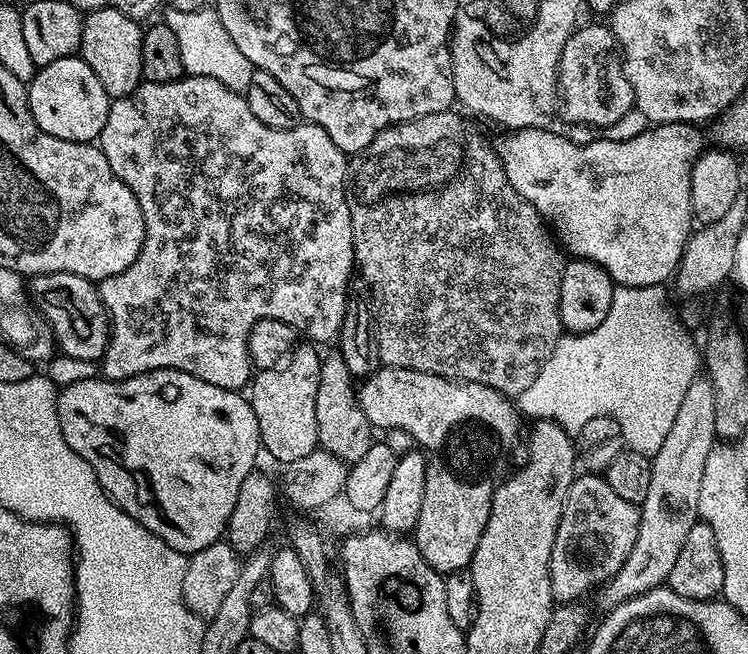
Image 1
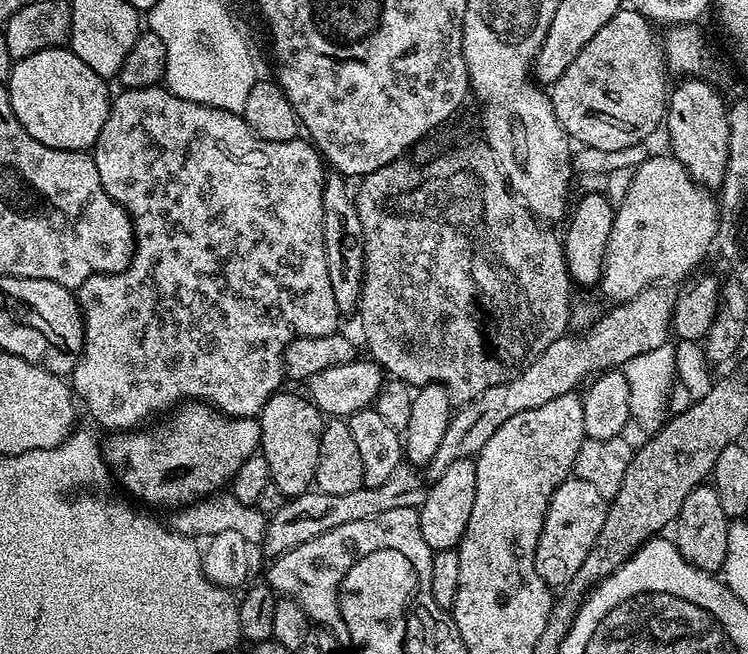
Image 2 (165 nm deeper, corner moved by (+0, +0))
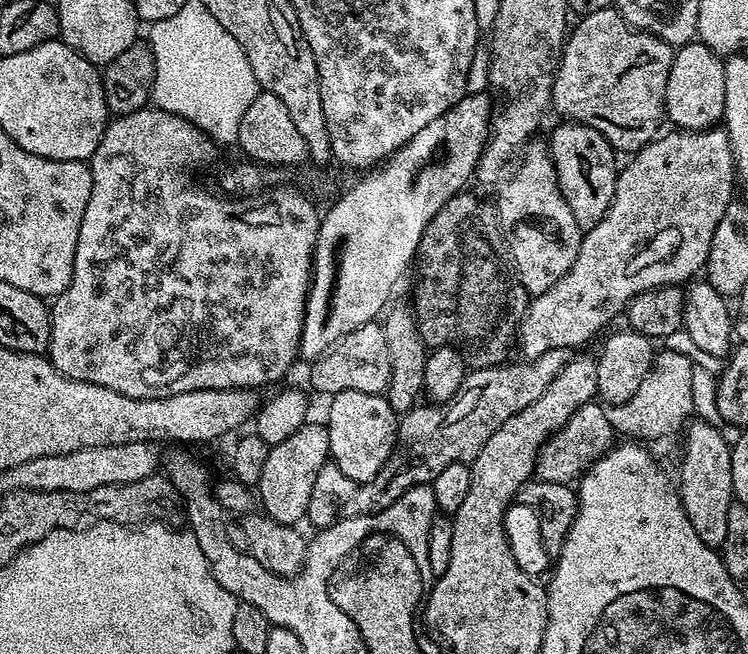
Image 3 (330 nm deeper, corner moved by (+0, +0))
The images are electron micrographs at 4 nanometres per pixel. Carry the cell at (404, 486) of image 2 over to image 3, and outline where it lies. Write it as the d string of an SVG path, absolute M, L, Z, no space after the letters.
M555 348L546 350L546 354L533 360L525 359L524 364L505 362L494 368L482 368L467 377L460 393L447 404L428 408L417 406L403 413L396 425L396 446L390 458L382 470L370 478L370 482L356 486L354 498L346 502L343 515L371 516L373 512L386 510L386 506L394 506L406 490L419 484L431 484L433 478L446 470L446 466L471 465L478 458L482 446L490 442L490 434L494 434L506 418L514 418L518 410L526 410L530 402L538 402L538 398L546 394L546 386L554 382L569 359L569 349Z

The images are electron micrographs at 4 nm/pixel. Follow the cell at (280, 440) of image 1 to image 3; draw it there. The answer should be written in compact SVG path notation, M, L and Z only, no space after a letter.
M305 422L294 434L270 447L258 485L263 515L283 524L299 525L299 520L303 521L308 515L314 478L318 478L318 470L322 470L322 466L329 463L329 460L328 430L323 423Z

